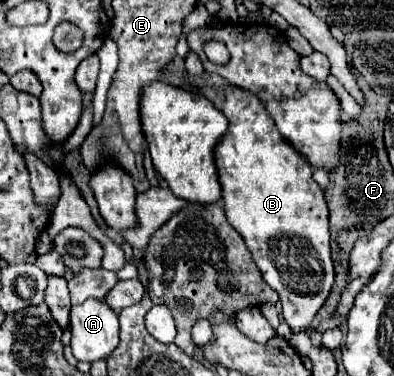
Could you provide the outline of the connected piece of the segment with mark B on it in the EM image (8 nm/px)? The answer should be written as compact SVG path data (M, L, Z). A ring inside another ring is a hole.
M217 74L187 76L185 84L199 88L199 94L207 96L229 120L229 128L219 138L213 152L219 184L223 190L225 216L229 224L243 236L257 268L263 274L263 280L279 294L279 300L283 304L283 318L289 324L291 332L303 332L329 296L335 276L329 250L329 210L321 188L317 184L313 186L313 168L303 162L303 156L299 152L277 150L281 144L287 144L287 140L277 130L273 118L267 118L267 110L255 94L229 84Z

